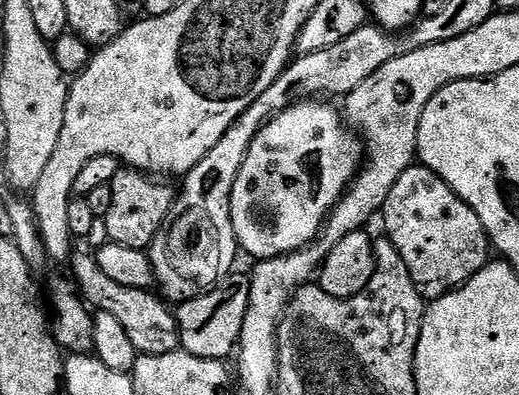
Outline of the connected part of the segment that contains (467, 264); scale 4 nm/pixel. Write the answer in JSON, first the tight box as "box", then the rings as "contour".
{"box":[380,165,492,301],"contour":[[[415,165],[400,173],[400,181],[392,185],[392,193],[382,206],[380,219],[386,222],[385,238],[404,257],[423,300],[433,301],[461,287],[491,258],[492,244],[480,217],[427,167]]]}

